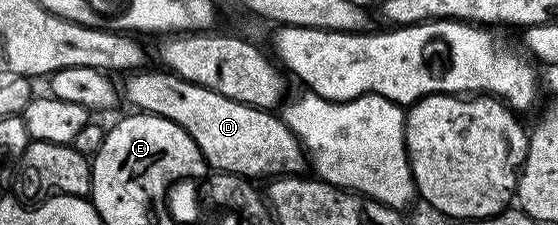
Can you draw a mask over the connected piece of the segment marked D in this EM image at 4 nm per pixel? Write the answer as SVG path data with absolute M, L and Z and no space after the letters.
M138 71L127 76L126 97L134 104L135 110L143 113L153 113L156 117L163 117L184 130L190 136L191 142L202 152L202 157L211 165L211 170L220 173L236 173L239 177L255 179L254 177L273 178L275 175L298 175L307 168L308 157L299 137L285 124L281 116L265 109L253 109L239 101L228 99L216 91L203 85L193 85L183 77L169 71L150 73Z

